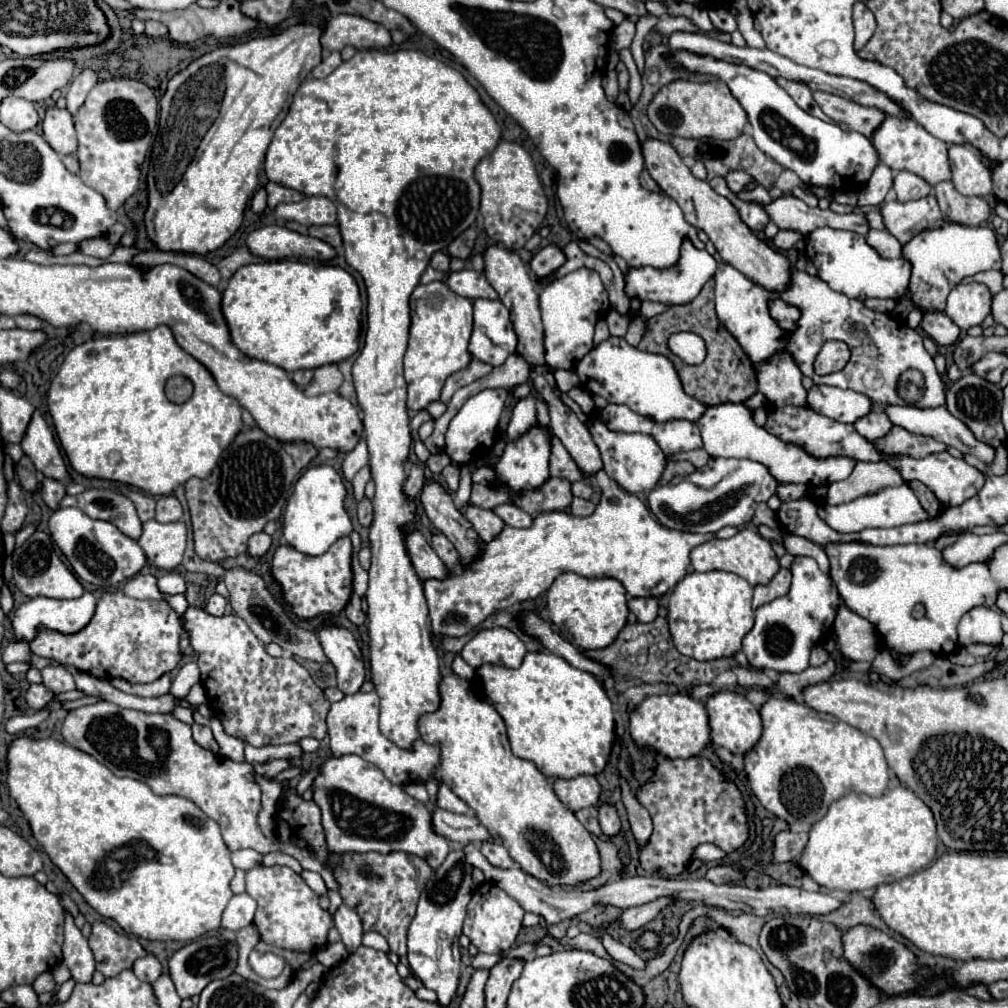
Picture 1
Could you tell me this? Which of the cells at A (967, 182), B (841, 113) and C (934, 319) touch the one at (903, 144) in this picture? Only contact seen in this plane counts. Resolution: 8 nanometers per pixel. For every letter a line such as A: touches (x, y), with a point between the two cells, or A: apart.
A: touches (949, 162)
B: touches (877, 126)
C: apart

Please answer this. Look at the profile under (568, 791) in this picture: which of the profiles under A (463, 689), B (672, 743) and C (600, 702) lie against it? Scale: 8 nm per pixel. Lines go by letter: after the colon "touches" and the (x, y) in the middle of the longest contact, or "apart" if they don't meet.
A: touches (559, 798)
B: apart
C: touches (575, 776)

